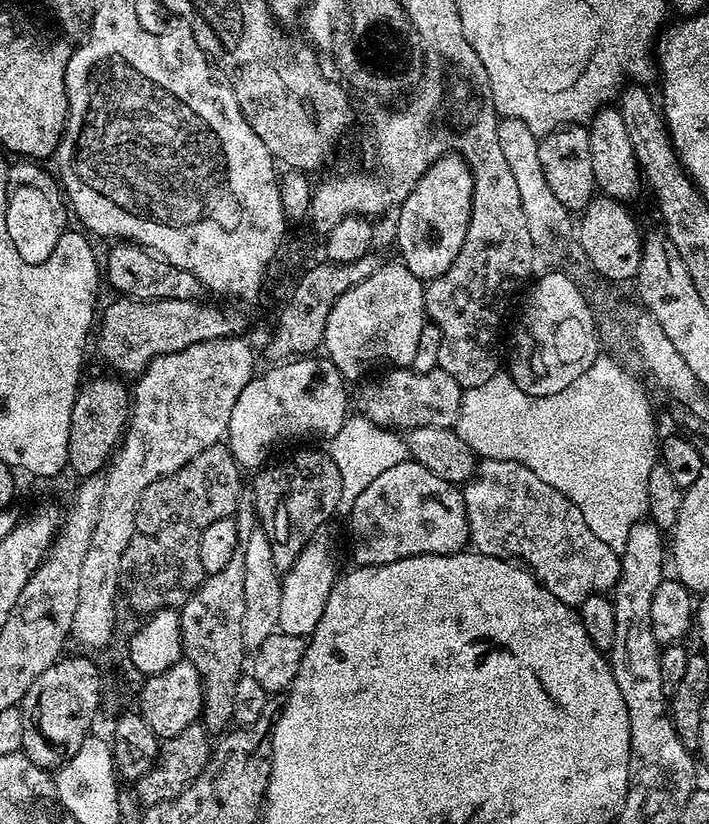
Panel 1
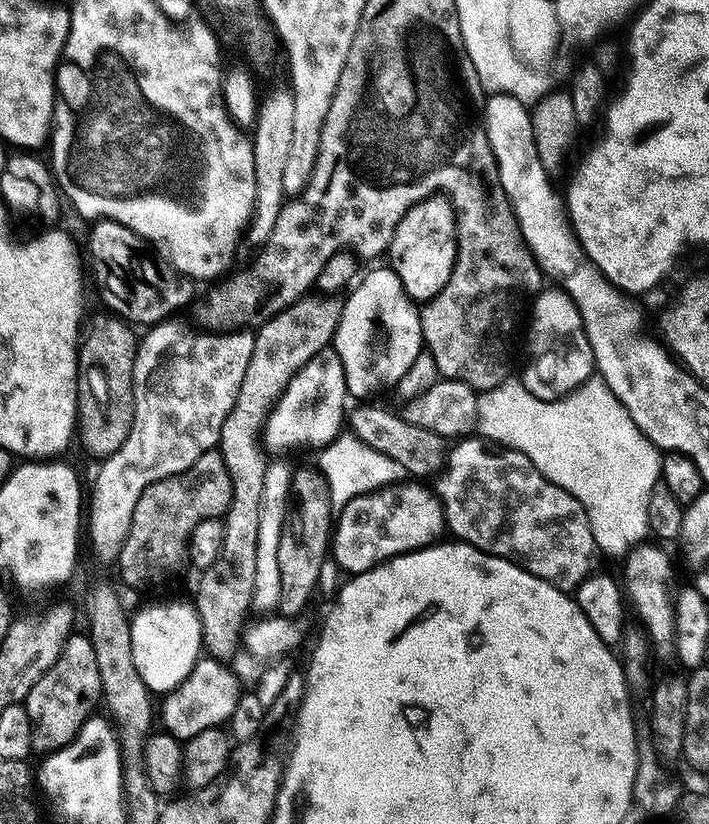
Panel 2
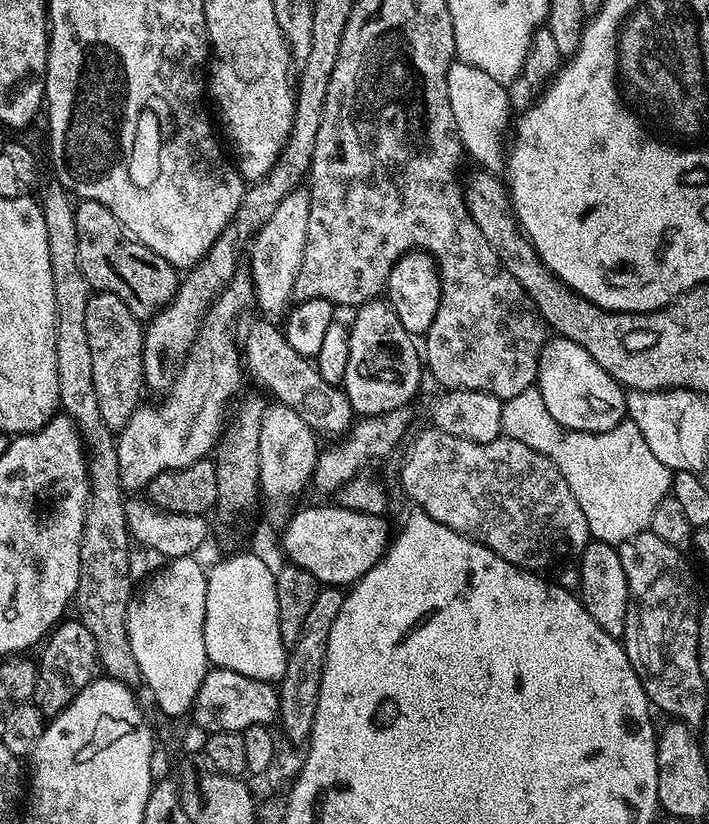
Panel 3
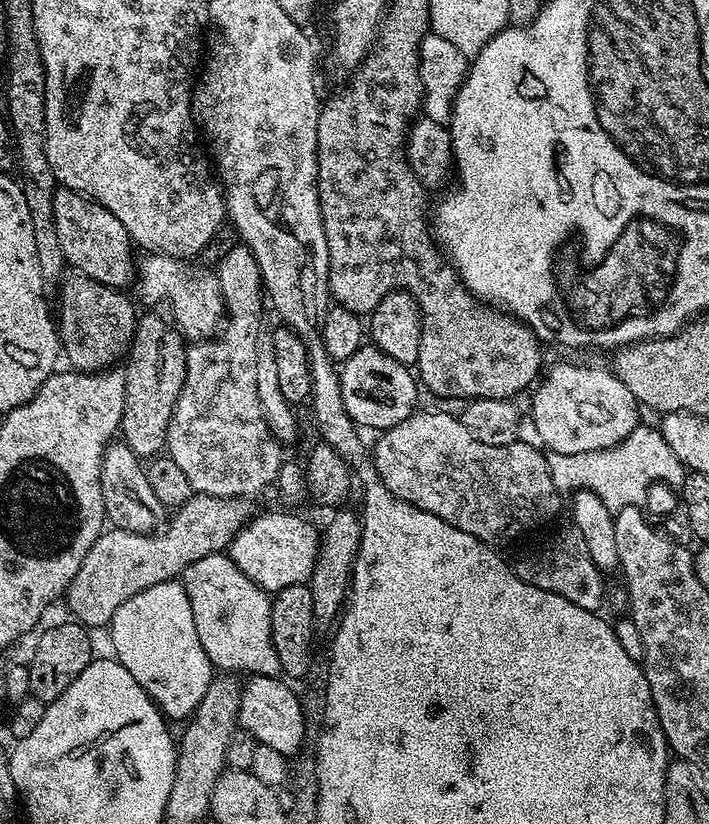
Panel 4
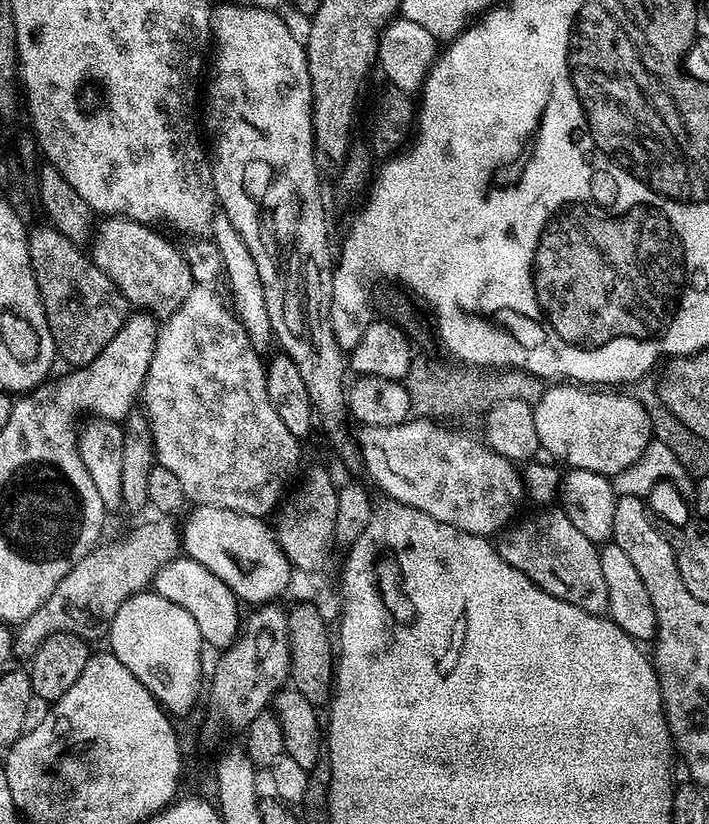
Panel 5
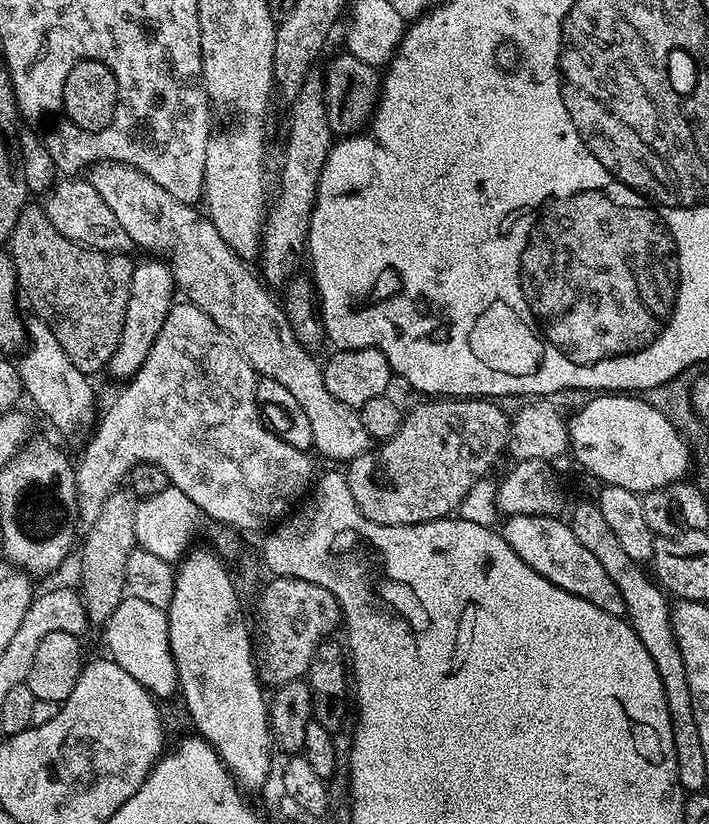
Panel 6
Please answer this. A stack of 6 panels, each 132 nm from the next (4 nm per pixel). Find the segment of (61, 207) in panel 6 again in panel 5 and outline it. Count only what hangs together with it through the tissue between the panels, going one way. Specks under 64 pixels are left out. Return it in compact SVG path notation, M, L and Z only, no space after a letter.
M110 216L95 225L90 237L92 261L118 286L133 309L166 318L191 294L192 267L179 247L175 248L155 227L128 216Z

